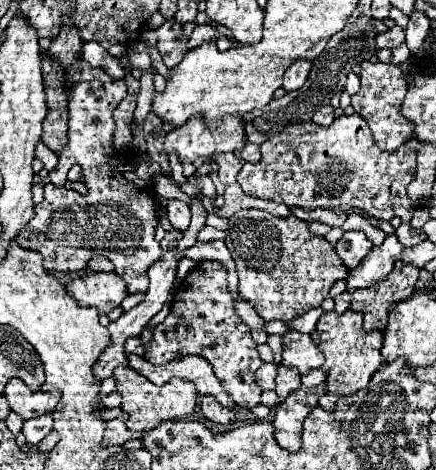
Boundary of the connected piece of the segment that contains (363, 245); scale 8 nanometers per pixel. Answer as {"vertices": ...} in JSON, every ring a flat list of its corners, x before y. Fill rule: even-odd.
{"vertices":[[348,231,344,233,344,237,338,241,336,251,340,255,340,259,344,261,344,265,348,269,354,269,362,263,362,259,370,253,374,245,368,241,368,237,362,231]]}

